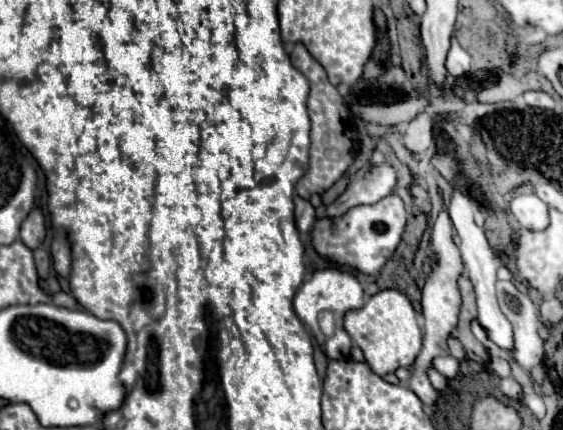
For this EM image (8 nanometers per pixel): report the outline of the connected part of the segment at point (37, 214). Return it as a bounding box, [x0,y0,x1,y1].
[19,209,45,249]

